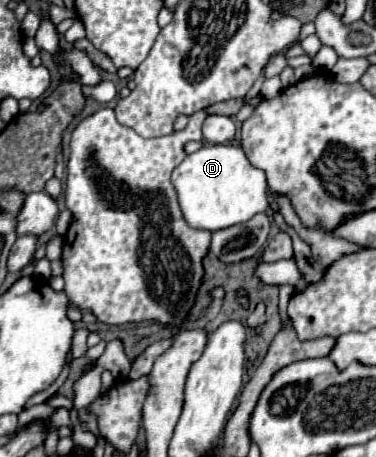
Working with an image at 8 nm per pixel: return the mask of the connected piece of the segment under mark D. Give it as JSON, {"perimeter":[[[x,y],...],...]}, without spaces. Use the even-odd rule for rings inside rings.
{"perimeter":[[[205,144],[173,170],[171,182],[185,222],[197,230],[217,232],[221,228],[243,224],[259,212],[271,210],[265,172],[247,160],[241,146]]]}

